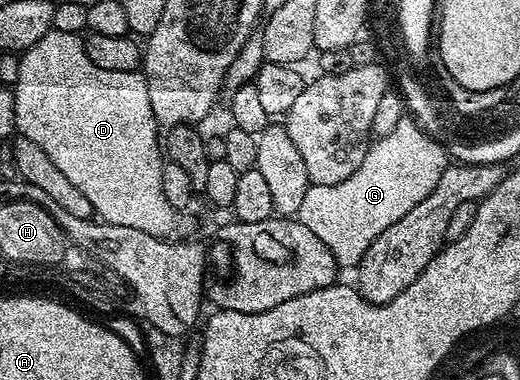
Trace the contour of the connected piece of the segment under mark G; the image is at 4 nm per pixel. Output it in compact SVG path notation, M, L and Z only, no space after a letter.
M370 145L359 170L335 186L310 184L303 206L299 206L296 219L300 220L337 260L342 269L356 269L363 254L387 226L392 226L427 198L437 188L438 172L403 172L403 160L385 160L385 148Z

